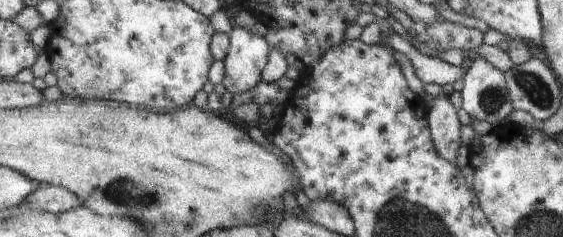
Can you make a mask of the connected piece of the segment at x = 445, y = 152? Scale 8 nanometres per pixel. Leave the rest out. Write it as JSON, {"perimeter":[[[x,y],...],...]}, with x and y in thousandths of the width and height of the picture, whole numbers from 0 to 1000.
{"perimeter":[[[796,401],[771,409],[758,477],[774,646],[796,688],[810,679],[810,629],[813,629],[813,544],[819,519],[813,519],[810,477],[813,468],[796,426]]]}

